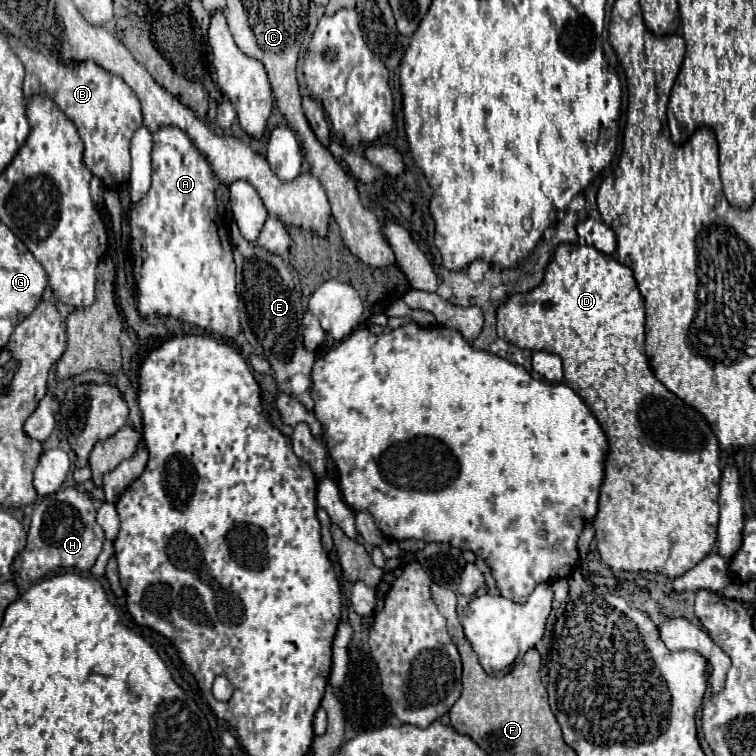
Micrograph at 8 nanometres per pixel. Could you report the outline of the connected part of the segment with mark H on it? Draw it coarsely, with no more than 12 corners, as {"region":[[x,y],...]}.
{"region":[[66,487],[36,505],[16,557],[30,583],[88,571],[104,531],[92,499]]}

